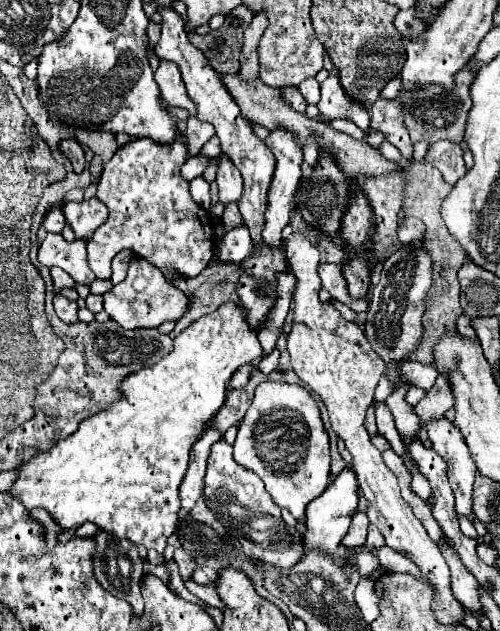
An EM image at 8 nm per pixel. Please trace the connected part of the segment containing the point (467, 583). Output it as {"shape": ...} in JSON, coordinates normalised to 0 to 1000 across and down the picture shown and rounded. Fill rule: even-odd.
{"shape":[[[888,849],[884,859],[876,859],[876,868],[884,881],[892,884],[892,894],[900,897],[900,919],[904,919],[904,941],[912,951],[920,951],[936,967],[964,973],[964,957],[956,951],[956,919],[932,903],[924,887],[916,884],[912,872],[904,868],[900,856]]]}

